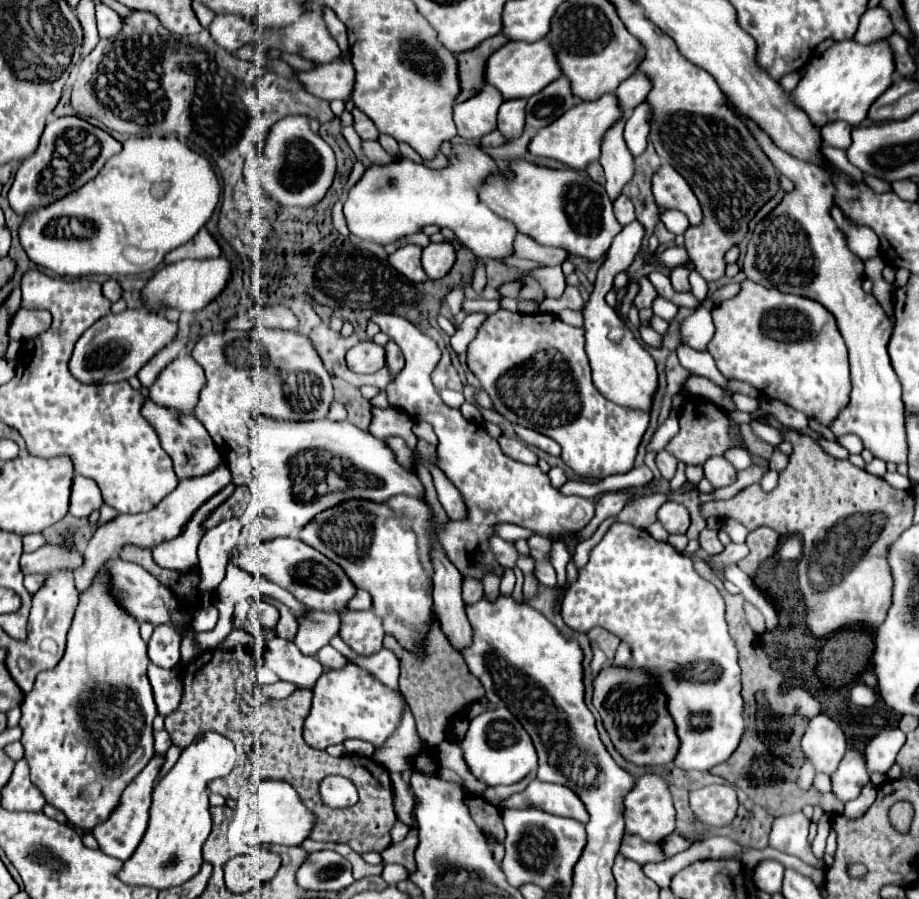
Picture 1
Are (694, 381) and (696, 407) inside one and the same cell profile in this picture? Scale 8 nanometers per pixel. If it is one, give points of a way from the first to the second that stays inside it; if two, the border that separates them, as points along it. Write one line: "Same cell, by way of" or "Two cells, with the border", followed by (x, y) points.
Two cells, with the border (686, 394), (709, 398), (717, 406), (730, 412)

